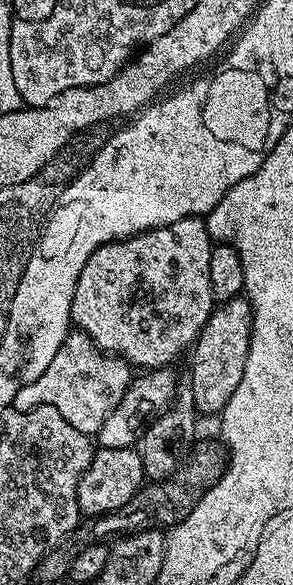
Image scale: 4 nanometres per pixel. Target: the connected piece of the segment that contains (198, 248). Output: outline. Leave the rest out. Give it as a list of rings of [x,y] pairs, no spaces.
[[[201,217],[176,220],[176,224],[146,230],[96,248],[96,252],[88,256],[88,264],[84,264],[84,272],[80,272],[76,282],[70,309],[71,323],[93,338],[99,350],[125,358],[131,367],[169,367],[174,364],[170,362],[193,347],[214,311],[216,299],[210,286],[211,249],[212,239]]]

